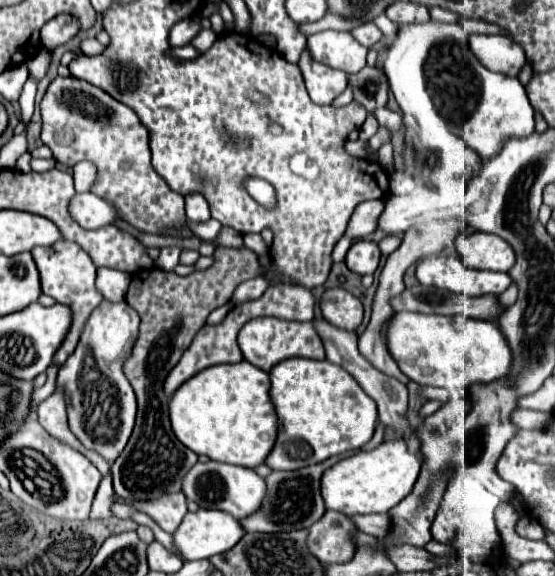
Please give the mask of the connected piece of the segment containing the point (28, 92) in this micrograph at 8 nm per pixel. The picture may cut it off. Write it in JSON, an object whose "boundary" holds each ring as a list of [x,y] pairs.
{"boundary":[[[29,77],[29,81],[25,83],[21,97],[19,97],[19,105],[21,105],[21,113],[23,113],[23,121],[29,123],[31,115],[33,115],[33,103],[35,103],[35,91],[37,91],[37,79]]]}

